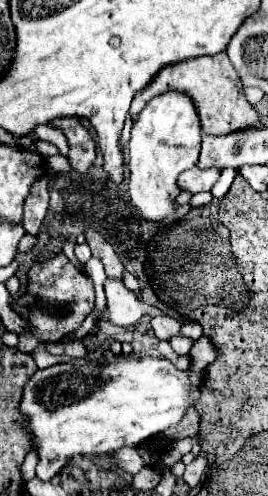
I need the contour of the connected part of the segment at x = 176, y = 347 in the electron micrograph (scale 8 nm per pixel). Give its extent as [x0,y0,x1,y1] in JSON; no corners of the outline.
[169,335,193,355]

